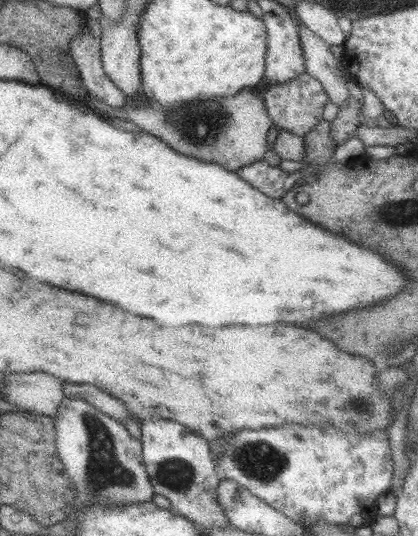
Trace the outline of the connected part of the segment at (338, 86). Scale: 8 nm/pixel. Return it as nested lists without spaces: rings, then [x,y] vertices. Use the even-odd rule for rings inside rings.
[[[296,20],[296,26],[300,36],[304,70],[320,82],[329,102],[337,107],[346,105],[350,99],[346,88],[349,76],[344,76],[338,71],[336,66],[341,60],[332,56],[329,44],[322,41],[314,31],[310,31],[298,20]]]

